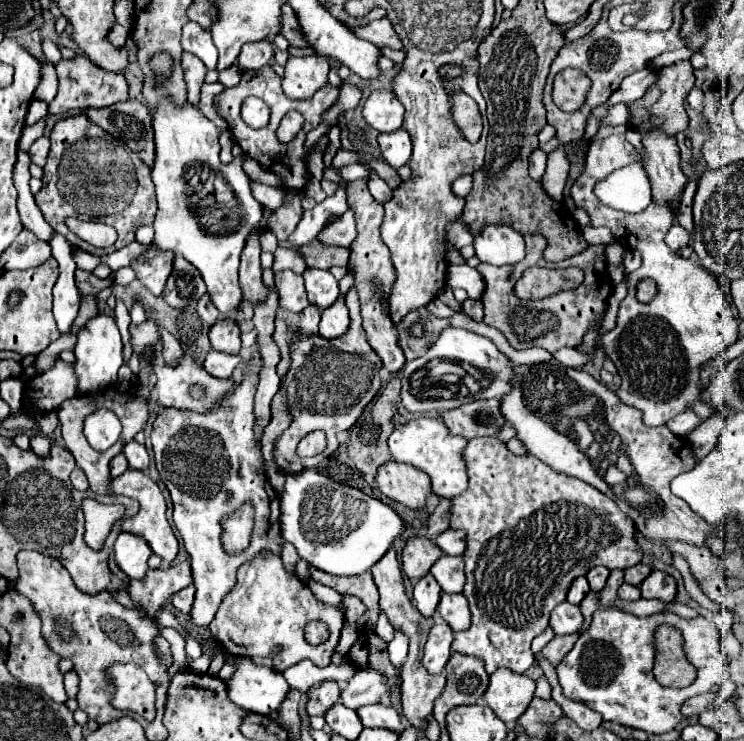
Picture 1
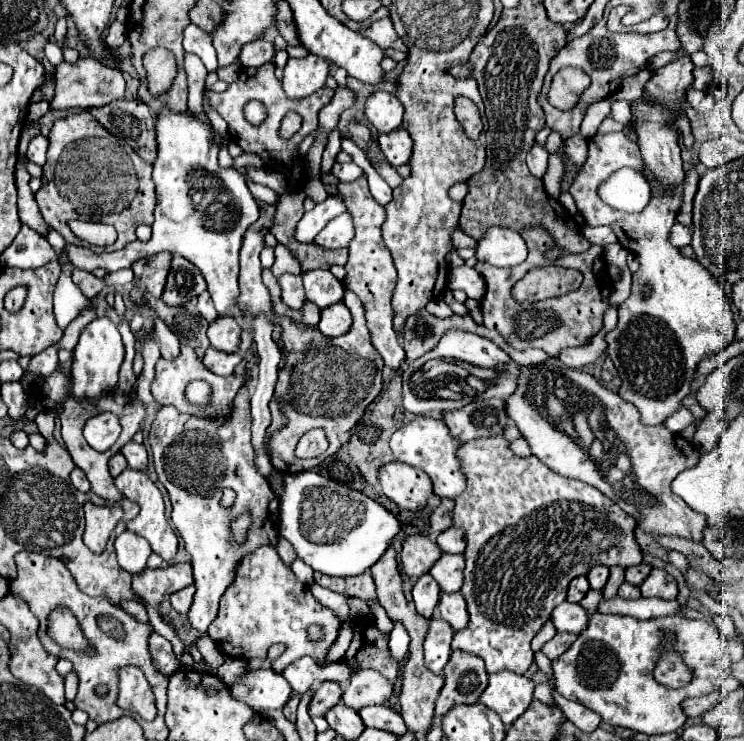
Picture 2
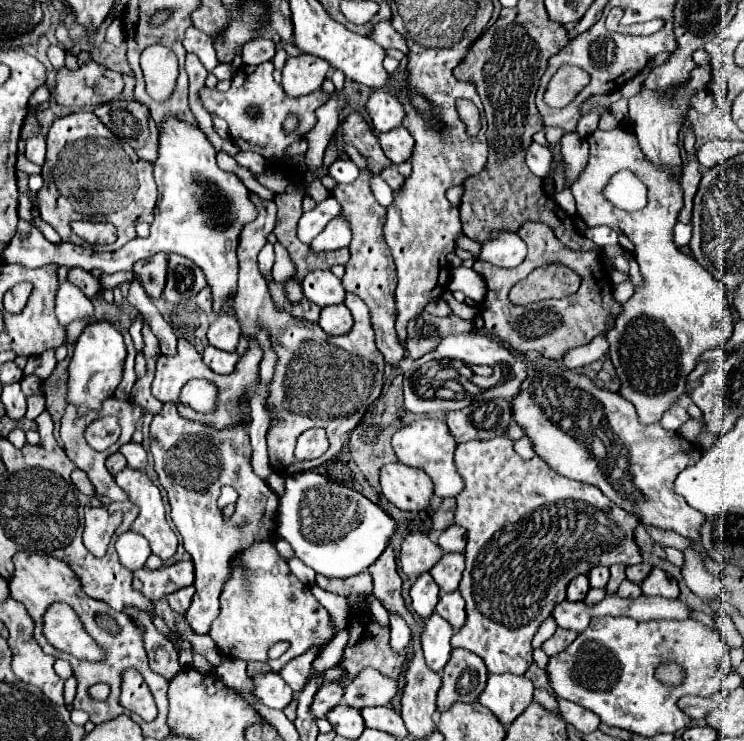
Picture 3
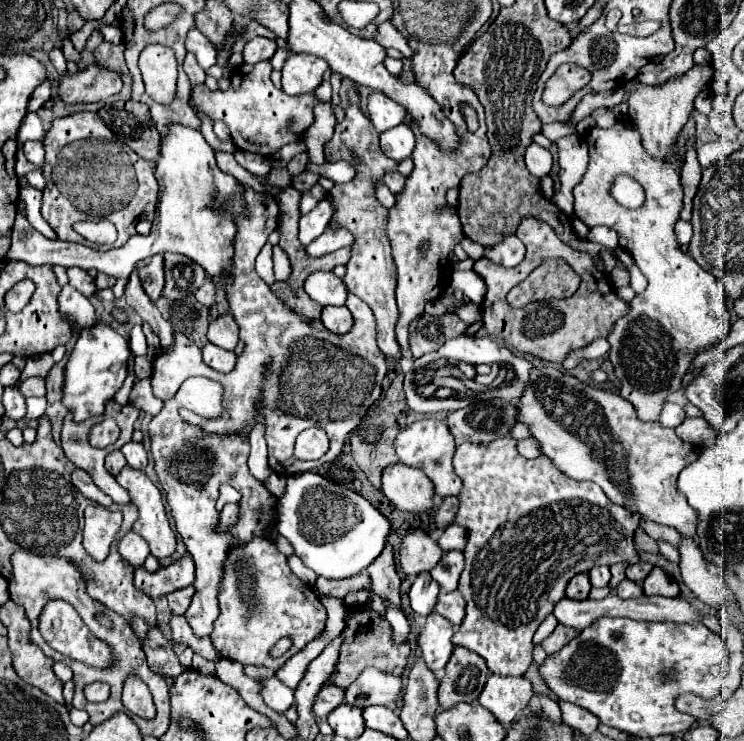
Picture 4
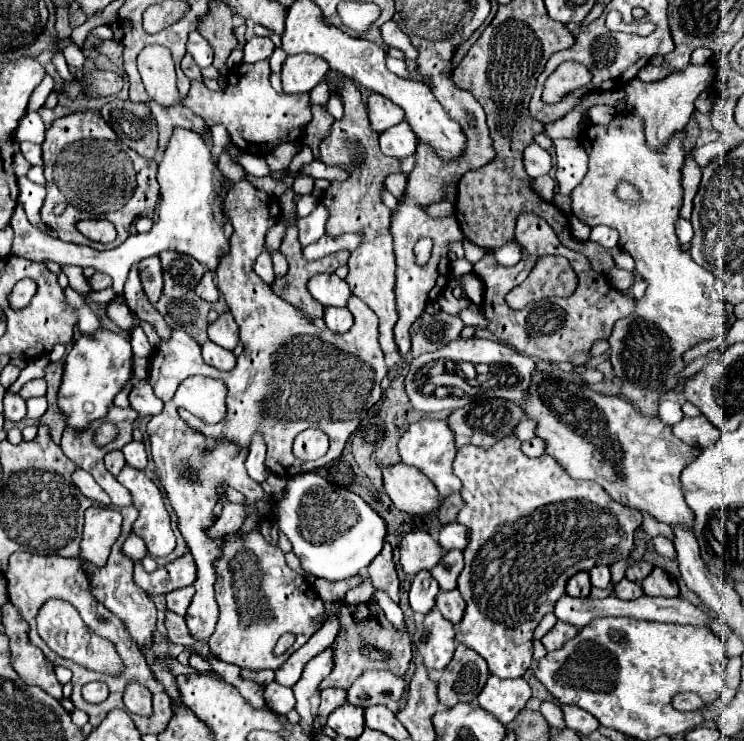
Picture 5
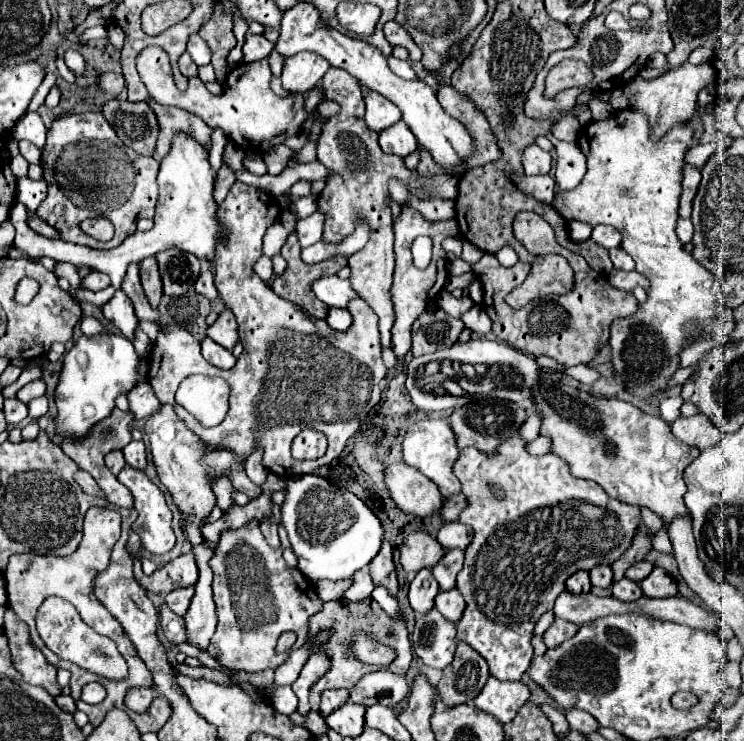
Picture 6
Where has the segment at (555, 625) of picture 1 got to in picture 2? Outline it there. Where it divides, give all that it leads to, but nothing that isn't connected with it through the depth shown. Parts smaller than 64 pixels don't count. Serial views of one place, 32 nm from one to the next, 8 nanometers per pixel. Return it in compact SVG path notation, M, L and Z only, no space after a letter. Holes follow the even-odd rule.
M558 604L552 610L552 624L556 628L556 632L576 632L580 634L586 628L586 614L584 608L580 604Z

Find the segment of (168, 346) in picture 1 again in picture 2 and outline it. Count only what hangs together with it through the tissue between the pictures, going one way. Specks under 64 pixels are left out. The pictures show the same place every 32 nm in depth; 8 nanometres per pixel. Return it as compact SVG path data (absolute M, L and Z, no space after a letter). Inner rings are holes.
M154 318L154 328L156 328L156 340L160 346L160 354L164 360L174 360L180 354L180 340L174 332L170 332L170 328L160 320Z

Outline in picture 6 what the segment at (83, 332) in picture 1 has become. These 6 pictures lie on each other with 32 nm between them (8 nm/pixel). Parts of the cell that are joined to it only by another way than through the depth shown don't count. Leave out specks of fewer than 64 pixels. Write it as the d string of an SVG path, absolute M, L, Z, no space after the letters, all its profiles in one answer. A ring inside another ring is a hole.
M96 334L82 336L72 350L64 356L64 366L60 374L60 384L56 388L56 406L58 406L58 434L84 438L92 424L104 420L114 408L118 394L130 392L132 386L146 380L138 374L140 358L134 352L134 346L122 334Z

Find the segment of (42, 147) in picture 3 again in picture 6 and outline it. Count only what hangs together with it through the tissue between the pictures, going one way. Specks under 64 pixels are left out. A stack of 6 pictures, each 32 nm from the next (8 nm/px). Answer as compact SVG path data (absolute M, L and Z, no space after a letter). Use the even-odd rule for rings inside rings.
M20 140L20 154L30 162L30 164L40 164L40 150L32 144L32 142L26 142L26 140Z

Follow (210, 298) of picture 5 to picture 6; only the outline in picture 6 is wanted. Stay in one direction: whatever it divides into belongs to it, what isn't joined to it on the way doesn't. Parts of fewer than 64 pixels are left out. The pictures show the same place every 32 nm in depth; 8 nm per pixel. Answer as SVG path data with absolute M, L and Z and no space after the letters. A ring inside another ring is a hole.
M202 264L202 274L200 274L200 280L196 280L194 288L198 294L206 296L208 300L218 298L218 290L214 286L214 272L212 272L210 264Z

